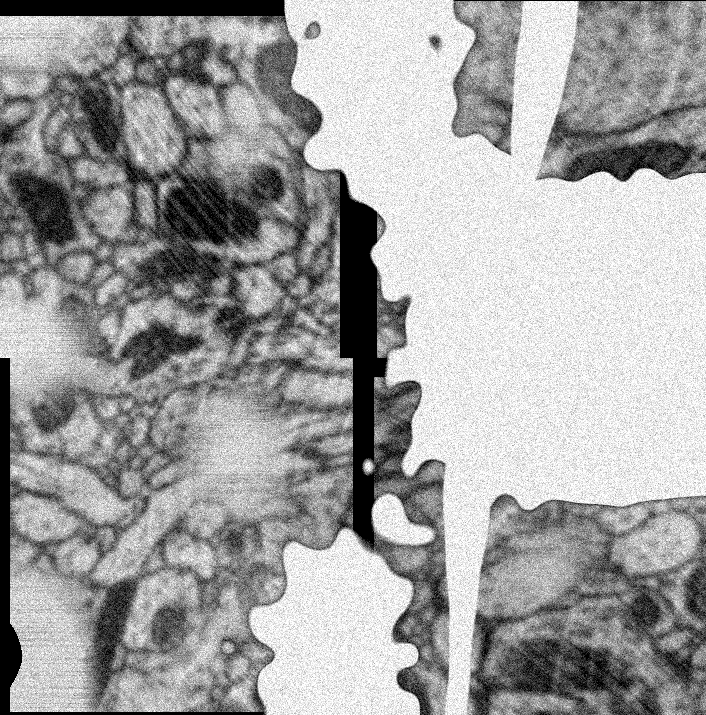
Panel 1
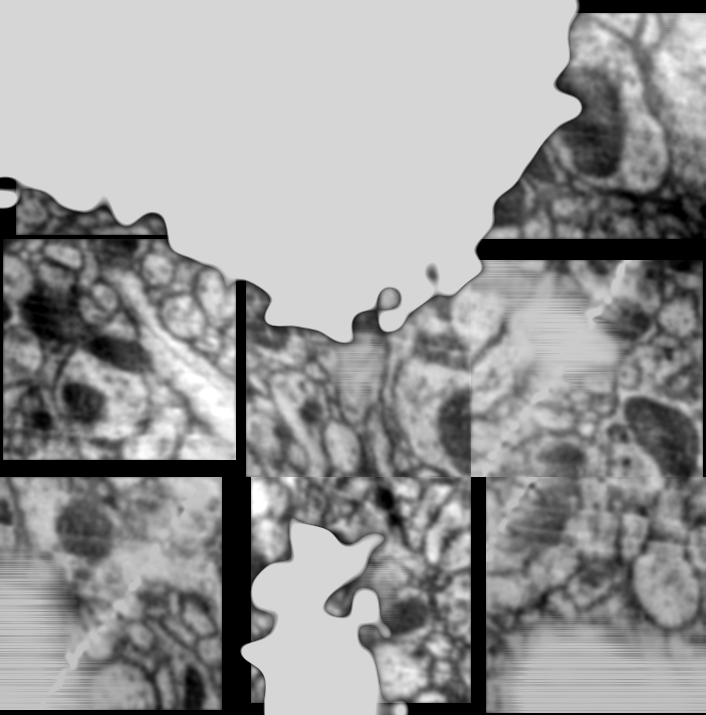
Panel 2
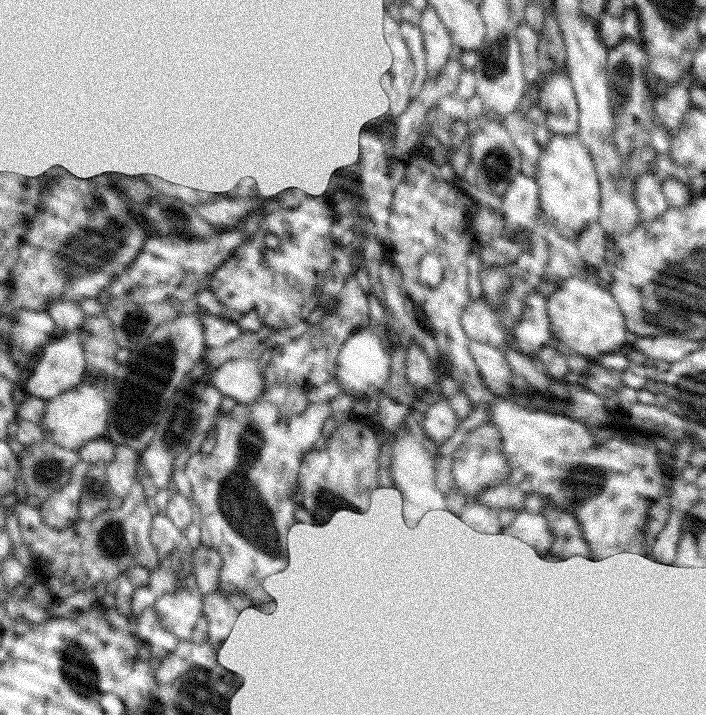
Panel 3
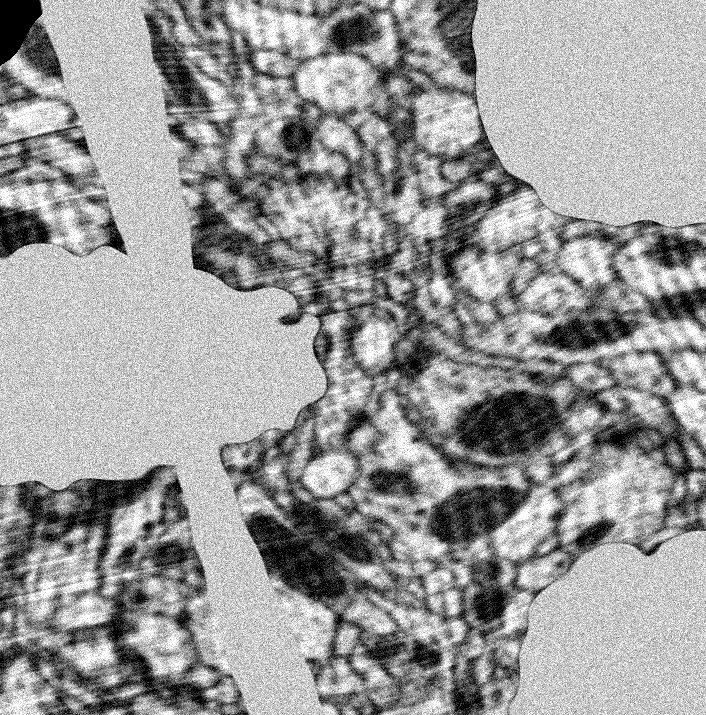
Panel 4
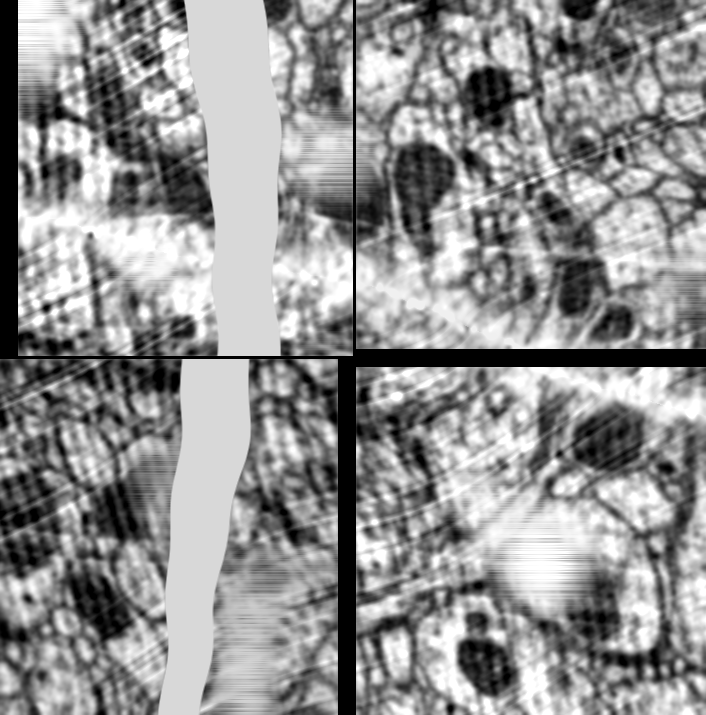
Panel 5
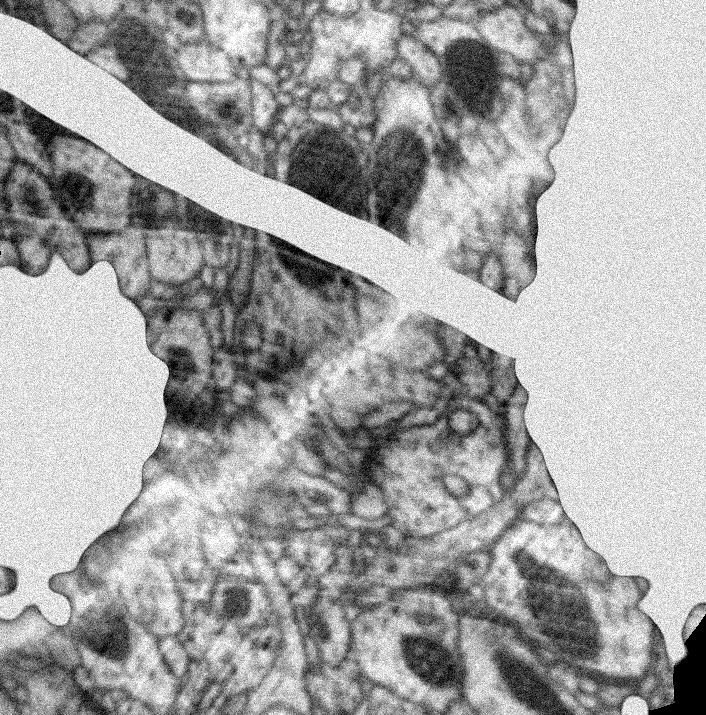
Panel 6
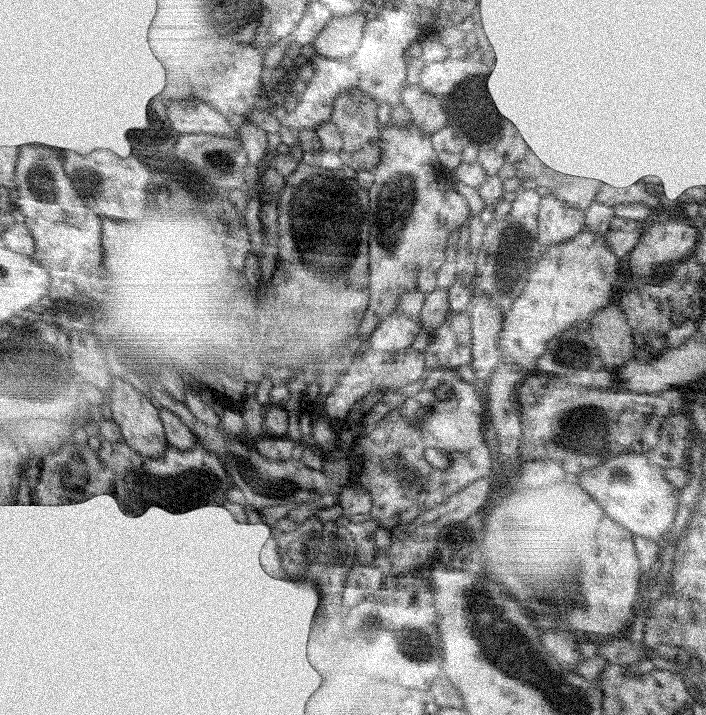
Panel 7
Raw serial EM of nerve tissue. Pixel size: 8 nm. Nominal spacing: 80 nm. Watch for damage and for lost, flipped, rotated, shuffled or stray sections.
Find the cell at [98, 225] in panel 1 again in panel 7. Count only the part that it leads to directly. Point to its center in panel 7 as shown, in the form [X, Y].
[558, 223]

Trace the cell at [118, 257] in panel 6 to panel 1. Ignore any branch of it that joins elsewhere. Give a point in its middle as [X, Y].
[179, 548]

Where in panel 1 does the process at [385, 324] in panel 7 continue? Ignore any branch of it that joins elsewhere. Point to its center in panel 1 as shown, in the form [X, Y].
[262, 294]

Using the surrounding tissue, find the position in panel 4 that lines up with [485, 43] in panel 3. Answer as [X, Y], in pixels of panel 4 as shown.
[175, 93]

